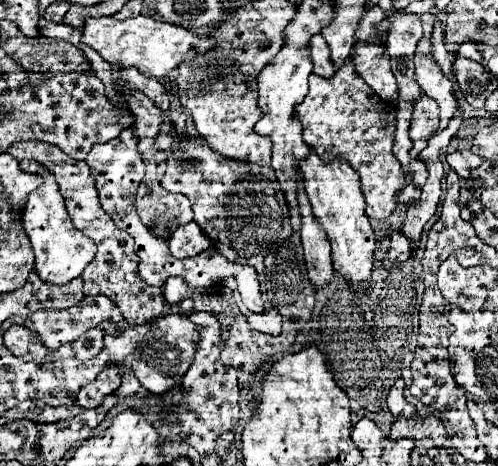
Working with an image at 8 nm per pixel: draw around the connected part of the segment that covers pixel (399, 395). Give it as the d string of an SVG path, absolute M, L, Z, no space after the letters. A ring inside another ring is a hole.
M394 385L388 393L388 407L394 415L404 415L404 417L410 417L416 413L416 409L404 399L404 393L402 393L402 387L404 385Z

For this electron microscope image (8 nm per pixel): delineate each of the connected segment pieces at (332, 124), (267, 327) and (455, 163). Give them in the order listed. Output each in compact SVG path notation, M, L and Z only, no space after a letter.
M348 59L346 65L336 71L336 77L326 79L312 73L306 101L298 105L296 111L304 125L304 141L312 145L324 161L340 155L358 171L366 197L366 215L374 219L388 217L398 203L398 193L412 179L410 173L400 169L400 161L392 153L396 107L384 103L356 73L354 61Z
M266 307L262 313L252 313L252 311L244 311L248 323L252 329L262 331L262 333L270 333L270 335L278 335L280 327L282 327L282 317L280 313L276 313L274 307Z
M454 151L454 153L446 155L446 161L460 177L470 177L470 171L476 169L478 165L482 165L482 157L470 153L470 151Z

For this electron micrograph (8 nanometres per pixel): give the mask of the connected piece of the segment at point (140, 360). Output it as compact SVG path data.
M172 313L152 323L144 323L144 333L140 333L140 345L128 353L128 371L134 371L136 379L150 393L164 393L182 381L184 373L192 365L194 349L198 343L196 325L188 319L188 315Z

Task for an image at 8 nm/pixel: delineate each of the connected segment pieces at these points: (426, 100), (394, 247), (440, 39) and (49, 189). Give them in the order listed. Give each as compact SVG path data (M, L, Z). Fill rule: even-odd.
M422 95L414 105L414 115L410 123L410 139L412 139L412 157L420 157L420 151L426 147L430 133L438 129L438 105L430 97Z
M394 231L390 235L390 249L388 249L388 265L398 265L406 259L412 257L412 251L410 251L410 241L408 237L402 233L402 231Z
M434 15L434 33L432 33L432 59L440 65L444 77L448 79L454 79L454 59L456 59L456 53L448 51L446 49L446 43L444 43L444 25L442 21L438 21L438 17Z
M32 159L20 161L20 169L30 169L30 173L40 173L44 177L44 185L30 193L28 205L24 207L24 213L22 213L24 231L28 233L34 255L36 255L36 271L44 281L64 285L72 281L74 277L80 277L84 267L94 259L96 245L90 241L90 237L86 237L82 231L78 231L72 225L72 219L64 207L64 199L58 191L54 175L42 163Z

